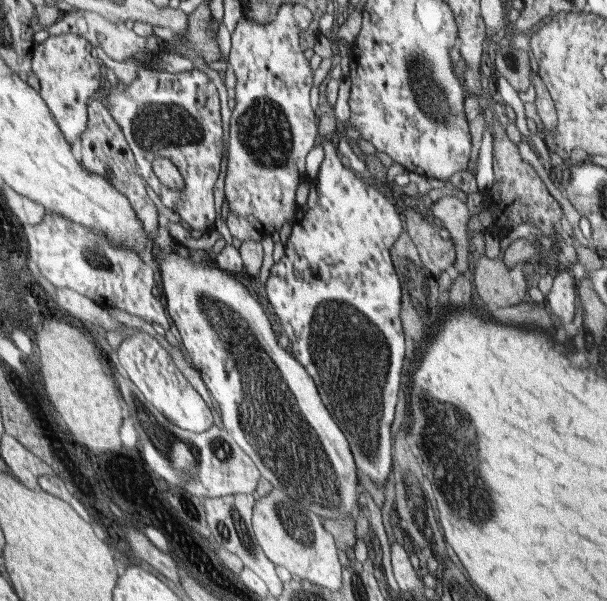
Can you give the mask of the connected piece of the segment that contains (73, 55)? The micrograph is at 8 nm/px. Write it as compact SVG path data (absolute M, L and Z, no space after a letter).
M73 33L50 36L34 46L31 71L40 81L41 97L47 102L69 145L73 145L87 129L87 103L101 87L101 65L91 55L89 40Z

